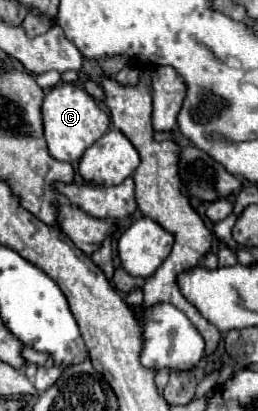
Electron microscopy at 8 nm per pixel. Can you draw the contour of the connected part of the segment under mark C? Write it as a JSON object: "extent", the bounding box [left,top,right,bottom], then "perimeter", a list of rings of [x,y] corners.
{"extent":[43,83,109,163],"perimeter":[[[61,83],[55,85],[51,91],[47,91],[43,101],[43,125],[45,125],[45,137],[49,143],[49,153],[57,161],[77,163],[85,149],[89,149],[101,135],[109,129],[109,115],[105,109],[101,109],[93,97],[87,95],[87,91],[77,83]]]}

